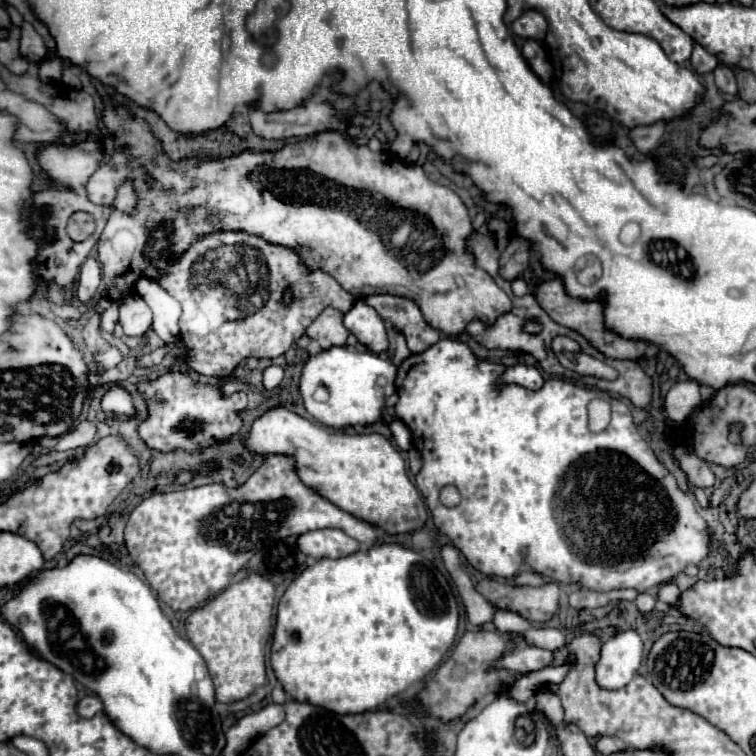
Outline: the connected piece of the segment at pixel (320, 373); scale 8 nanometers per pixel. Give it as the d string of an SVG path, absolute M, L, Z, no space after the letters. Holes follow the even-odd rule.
M333 346L315 356L309 356L301 370L299 392L307 412L331 428L345 428L355 424L373 424L385 400L395 392L395 364L371 354L371 352L351 352L345 346ZM325 386L327 400L317 400L315 392Z

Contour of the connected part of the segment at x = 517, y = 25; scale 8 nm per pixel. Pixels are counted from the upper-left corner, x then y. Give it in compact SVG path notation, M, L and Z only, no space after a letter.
M525 10L513 24L511 30L517 36L523 38L533 38L533 40L543 40L547 34L547 20L543 18L541 12L537 10Z

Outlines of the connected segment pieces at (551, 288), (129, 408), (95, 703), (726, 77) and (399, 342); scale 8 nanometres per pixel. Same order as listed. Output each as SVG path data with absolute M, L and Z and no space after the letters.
M553 278L553 280L547 280L547 282L541 282L535 286L533 290L533 296L537 300L537 304L549 314L551 320L555 320L557 324L565 326L565 328L571 328L575 330L577 334L581 334L593 348L597 348L601 354L605 354L607 358L621 358L621 360L637 360L639 356L645 354L645 348L647 344L645 342L637 342L637 340L625 340L609 330L605 330L603 326L603 306L599 302L583 302L583 300L577 300L577 298L571 298L565 294L565 288L561 284L559 278Z
M113 384L111 388L107 388L107 392L103 394L101 408L109 416L125 416L125 418L131 418L137 412L131 394L125 388L117 386L117 384Z
M85 696L77 704L77 714L83 716L83 718L93 718L101 710L103 710L103 704L101 704L101 700L97 696Z
M719 64L713 71L717 88L725 94L737 94L737 81L733 69L725 64Z
M391 328L393 334L391 334L391 352L393 352L393 358L395 362L401 362L403 358L409 356L409 350L407 350L407 344L405 344L405 336L403 332Z

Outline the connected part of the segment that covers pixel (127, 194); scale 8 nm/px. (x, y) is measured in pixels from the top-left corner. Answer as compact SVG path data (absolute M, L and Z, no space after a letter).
M121 186L119 192L117 192L117 198L115 198L115 204L113 206L117 206L123 212L131 212L133 206L135 206L135 202L137 202L137 198L133 196L131 186Z

